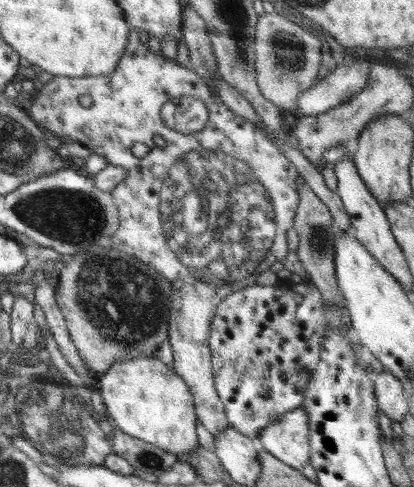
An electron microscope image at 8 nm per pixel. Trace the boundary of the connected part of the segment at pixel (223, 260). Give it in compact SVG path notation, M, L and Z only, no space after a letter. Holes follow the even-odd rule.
M130 26L128 43L122 54L121 61L117 63L117 68L111 74L100 75L97 77L55 77L53 80L45 85L40 84L39 88L26 98L26 105L29 106L29 110L26 110L29 116L35 121L37 127L44 130L47 135L51 135L52 138L61 138L63 144L67 143L79 143L85 146L91 153L99 154L103 158L107 159L109 165L118 166L126 170L126 177L115 188L110 190L111 198L117 206L118 228L115 234L111 237L111 249L122 255L124 253L137 257L139 261L143 261L146 265L151 265L161 276L165 277L168 281L172 282L172 293L170 298L168 320L168 341L173 349L174 358L174 371L187 383L190 388L191 396L194 400L195 412L199 422L205 426L205 428L213 435L219 436L222 432L225 432L230 426L230 422L227 420L224 404L218 397L215 385L214 374L212 371L211 352L207 339L211 332L211 321L215 316L215 311L220 302L229 294L233 292L243 290L248 286L256 285L256 276L258 274L267 272L270 270L270 266L274 262L279 262L285 259L287 256L288 244L286 232L293 226L294 217L296 216L297 208L300 204L299 194L296 191L298 172L296 166L285 158L285 155L277 150L272 140L268 138L263 132L259 131L253 122L245 120L242 116L233 113L225 104L221 101L221 98L217 96L215 92L211 92L208 86L205 85L199 76L195 74L189 66L180 66L175 61L169 61L162 54L156 54L149 50L147 43L140 41L138 37L138 29L134 26ZM89 95L93 104L83 108L79 103L79 96ZM177 97L193 97L197 98L205 105L207 105L207 111L209 111L209 118L207 124L203 126L203 130L195 132L195 134L179 134L177 130L171 130L163 124L159 111L165 103L175 99ZM155 136L161 136L165 142L165 148L158 148L153 142ZM135 143L143 143L150 148L149 152L143 158L138 158L131 153L131 148Z

